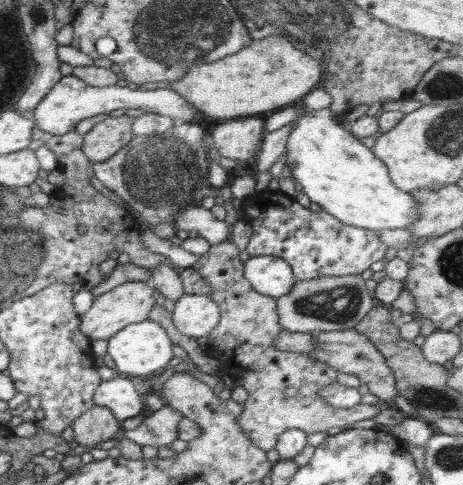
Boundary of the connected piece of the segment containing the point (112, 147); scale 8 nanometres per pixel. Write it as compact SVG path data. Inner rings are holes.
M122 115L108 117L98 122L89 132L83 135L82 151L92 163L108 160L128 145L134 138L132 133L132 122L136 117Z

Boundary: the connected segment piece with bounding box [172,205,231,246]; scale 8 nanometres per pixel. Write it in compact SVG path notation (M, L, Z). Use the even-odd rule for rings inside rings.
M202 205L188 206L180 210L172 223L176 231L197 232L211 246L221 244L230 238L231 229Z

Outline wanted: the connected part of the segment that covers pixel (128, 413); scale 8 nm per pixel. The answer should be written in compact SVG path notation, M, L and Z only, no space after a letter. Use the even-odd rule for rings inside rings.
M120 375L106 381L102 380L92 399L94 404L108 407L119 421L143 416L147 408L144 395L136 391L131 380Z

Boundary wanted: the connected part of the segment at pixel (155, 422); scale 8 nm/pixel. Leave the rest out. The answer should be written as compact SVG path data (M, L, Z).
M164 404L161 409L145 416L138 428L125 430L124 437L140 446L170 446L178 438L178 423L182 417L182 412Z

